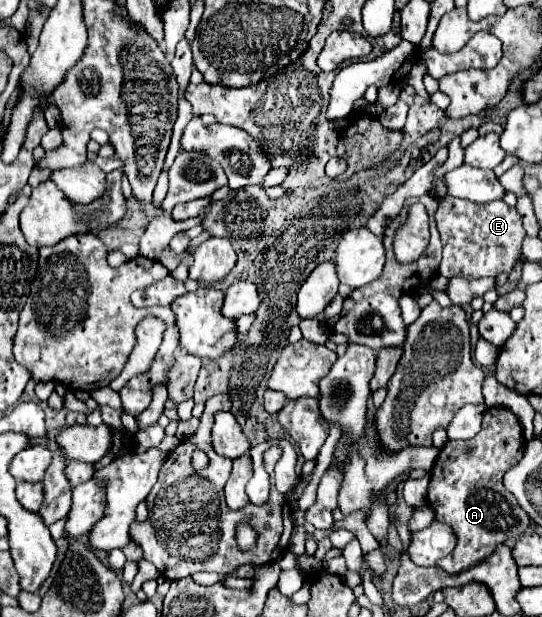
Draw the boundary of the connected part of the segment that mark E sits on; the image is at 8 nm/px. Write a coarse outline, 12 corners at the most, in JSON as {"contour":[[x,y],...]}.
{"contour":[[443,196],[441,276],[497,276],[525,228],[503,200]]}

